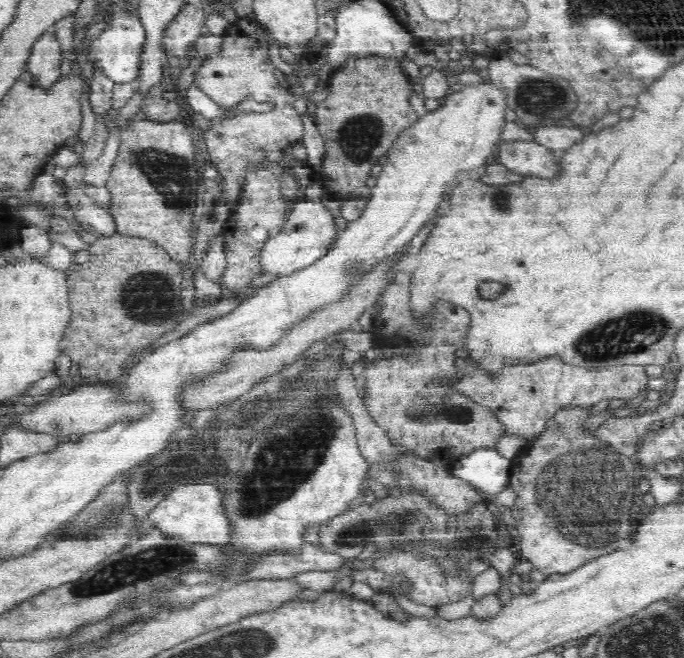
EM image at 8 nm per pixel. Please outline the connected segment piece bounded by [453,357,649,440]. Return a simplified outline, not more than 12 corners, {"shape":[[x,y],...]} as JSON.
{"shape":[[560,357],[476,370],[453,390],[505,434],[539,435],[561,408],[630,400],[644,366],[585,368]]}

